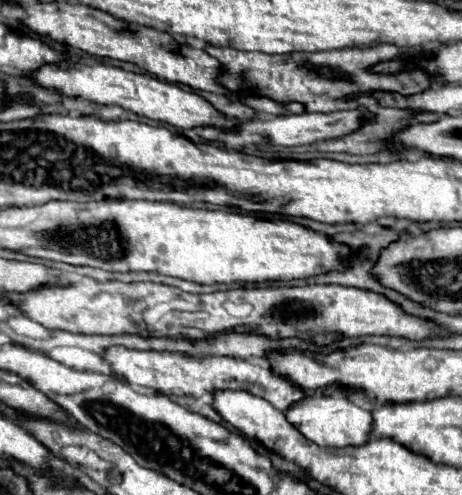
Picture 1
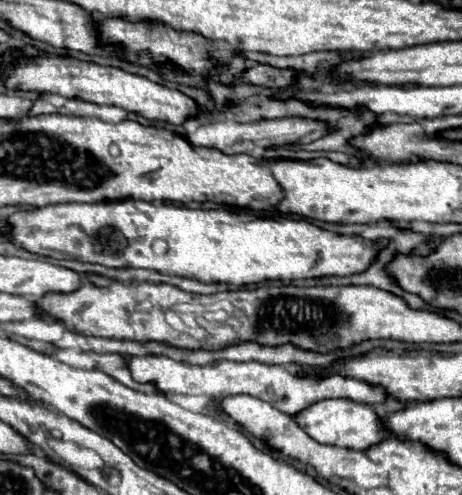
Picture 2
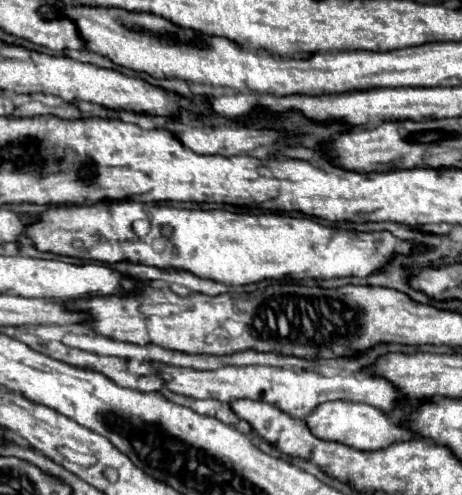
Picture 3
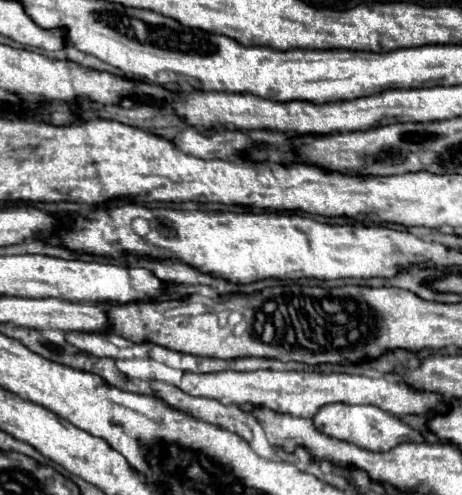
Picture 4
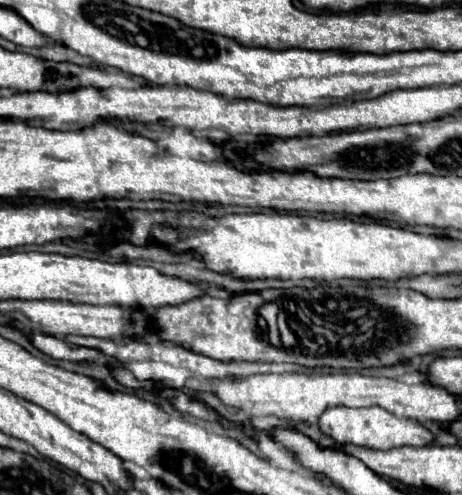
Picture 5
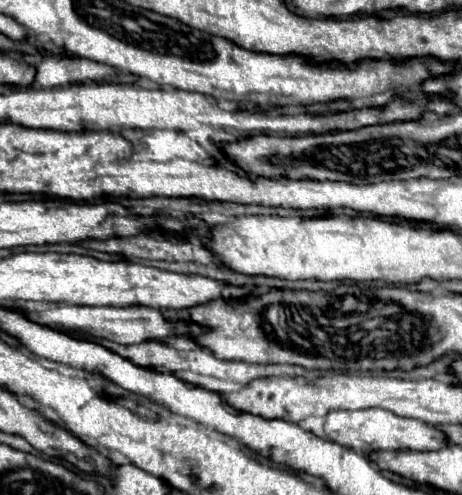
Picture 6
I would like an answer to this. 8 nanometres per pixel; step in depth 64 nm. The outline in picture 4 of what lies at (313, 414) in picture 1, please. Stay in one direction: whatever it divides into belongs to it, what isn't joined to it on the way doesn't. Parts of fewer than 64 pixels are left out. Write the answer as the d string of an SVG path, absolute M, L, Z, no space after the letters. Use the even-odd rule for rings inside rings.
M326 404L320 408L320 412L312 418L316 428L324 432L326 436L332 436L336 440L348 440L350 444L356 444L360 448L368 448L372 452L386 452L394 448L400 442L422 442L418 430L412 430L408 424L400 422L396 416L376 408L376 406L350 406L350 404Z

